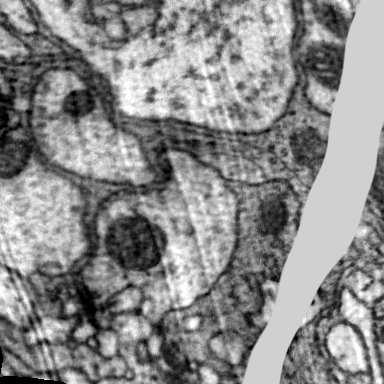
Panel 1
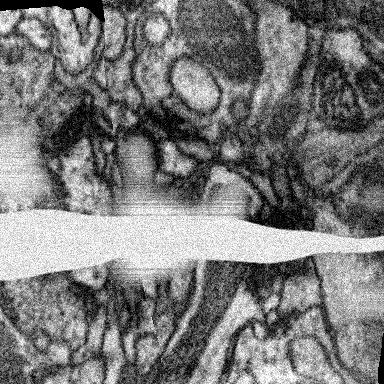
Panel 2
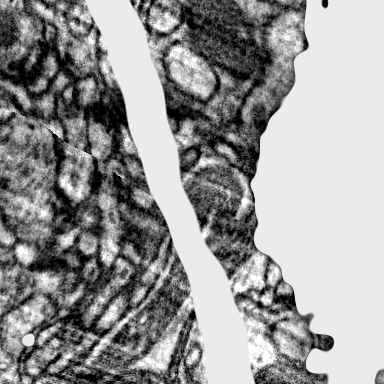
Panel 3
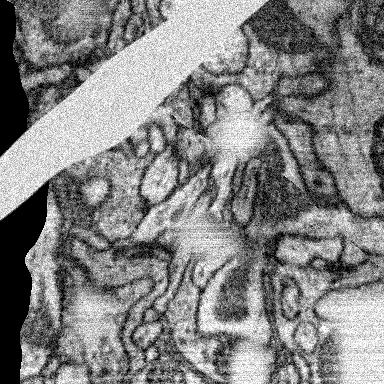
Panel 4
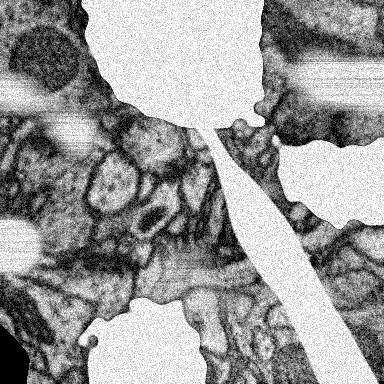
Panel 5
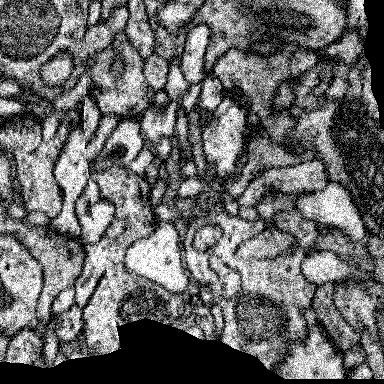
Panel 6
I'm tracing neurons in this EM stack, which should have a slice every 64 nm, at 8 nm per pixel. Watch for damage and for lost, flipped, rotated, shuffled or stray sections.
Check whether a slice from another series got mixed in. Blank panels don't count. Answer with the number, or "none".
1

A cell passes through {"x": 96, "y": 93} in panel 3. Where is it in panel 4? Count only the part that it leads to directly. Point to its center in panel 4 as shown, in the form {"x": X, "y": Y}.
{"x": 134, "y": 27}

